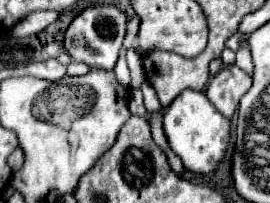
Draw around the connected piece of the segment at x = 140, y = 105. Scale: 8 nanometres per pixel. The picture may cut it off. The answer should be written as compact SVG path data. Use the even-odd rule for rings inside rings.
M140 88L132 89L130 92L129 109L134 115L146 118L146 108L143 102L143 94Z

